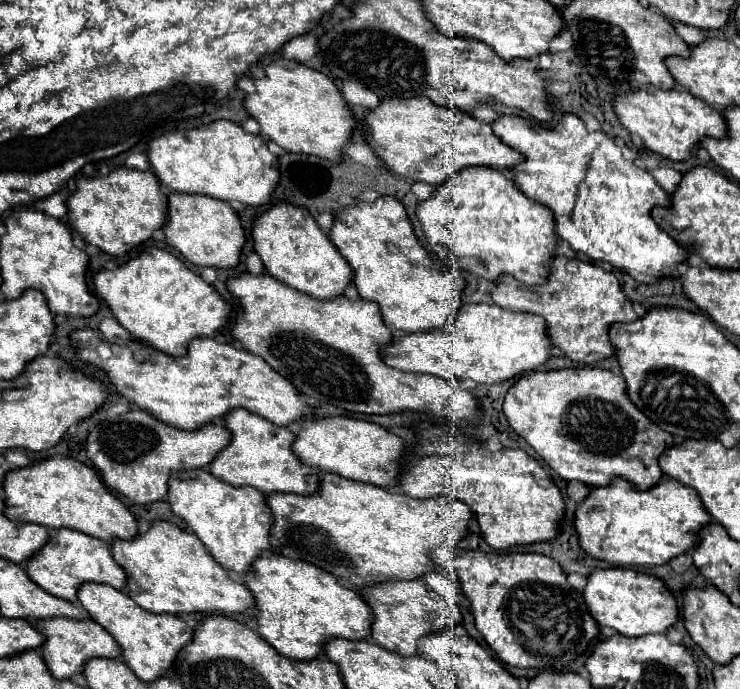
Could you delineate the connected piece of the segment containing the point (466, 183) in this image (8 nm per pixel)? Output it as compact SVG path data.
M484 166L464 168L460 174L438 186L430 200L420 202L418 218L426 234L428 250L450 266L468 270L470 274L484 278L488 282L496 282L504 274L514 276L516 280L530 286L544 284L548 280L550 262L556 256L558 246L554 214L548 206L536 204L534 200L524 196L522 190L514 184L514 180L496 168Z

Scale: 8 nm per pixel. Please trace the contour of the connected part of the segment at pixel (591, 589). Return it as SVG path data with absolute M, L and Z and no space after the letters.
M630 568L594 570L588 578L584 600L600 626L616 628L624 636L638 638L646 634L660 634L672 628L678 620L678 604L666 584L656 576L648 576Z

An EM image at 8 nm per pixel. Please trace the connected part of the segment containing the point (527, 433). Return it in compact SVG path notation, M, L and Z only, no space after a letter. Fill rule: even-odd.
M564 368L552 372L532 372L522 376L506 394L504 414L510 426L546 460L562 480L582 480L588 486L610 486L614 478L624 478L638 490L648 490L662 480L658 456L674 444L672 434L652 424L628 398L626 382L620 374L602 368Z

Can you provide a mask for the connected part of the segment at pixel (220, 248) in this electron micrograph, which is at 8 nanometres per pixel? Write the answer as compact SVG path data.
M172 192L168 196L168 224L164 226L166 242L176 248L188 262L212 268L236 268L240 252L246 244L244 228L238 212L228 202L212 200L208 196Z

